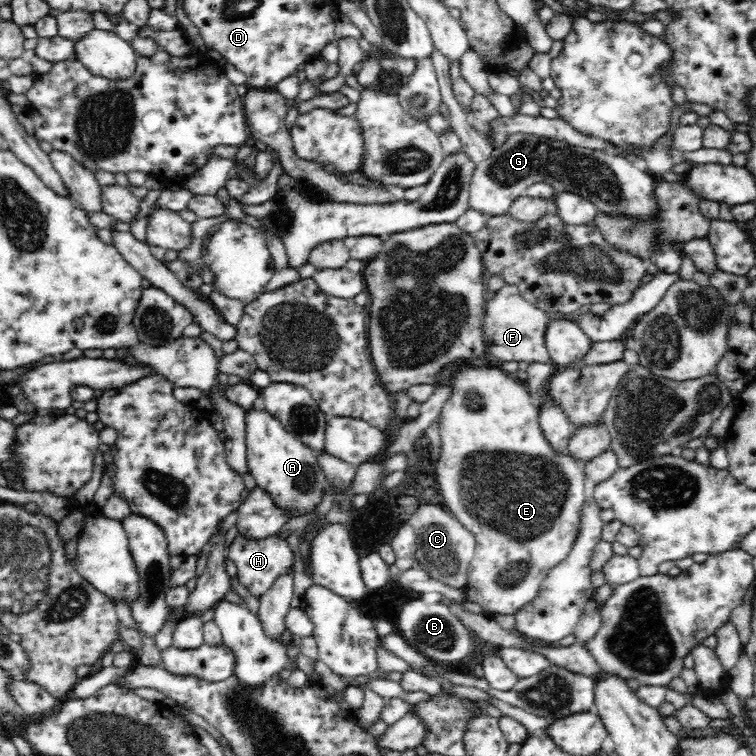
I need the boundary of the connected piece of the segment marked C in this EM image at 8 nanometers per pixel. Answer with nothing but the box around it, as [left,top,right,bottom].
[408,504,475,588]

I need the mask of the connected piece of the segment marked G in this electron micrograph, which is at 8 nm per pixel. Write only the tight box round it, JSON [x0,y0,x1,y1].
[470,133,659,219]

